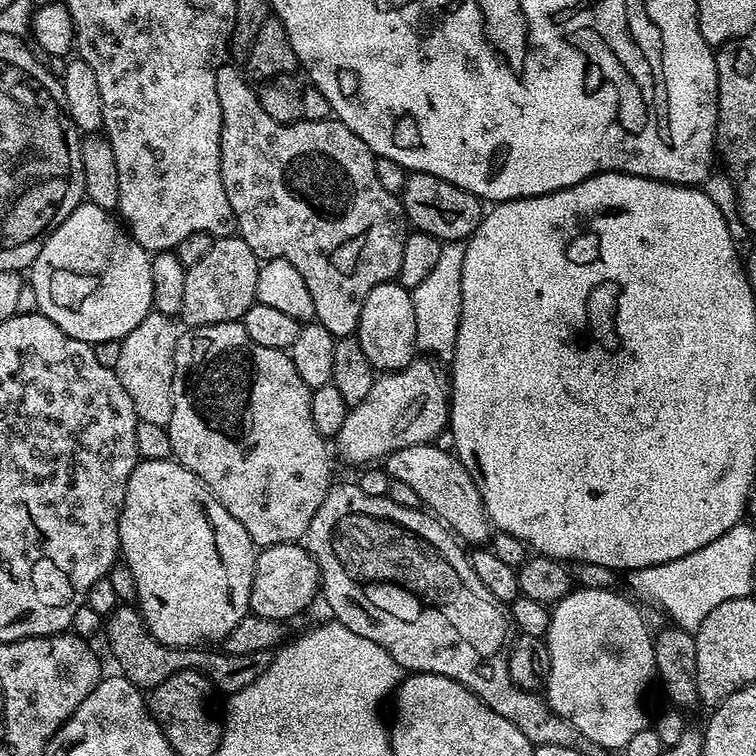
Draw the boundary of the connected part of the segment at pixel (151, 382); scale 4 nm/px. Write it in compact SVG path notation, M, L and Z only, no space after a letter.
M153 310L120 341L122 355L114 371L122 382L122 390L126 390L126 394L130 394L130 402L134 402L137 420L158 422L165 426L170 422L170 414L174 410L174 350L181 334L176 324L173 317L163 316L161 312Z

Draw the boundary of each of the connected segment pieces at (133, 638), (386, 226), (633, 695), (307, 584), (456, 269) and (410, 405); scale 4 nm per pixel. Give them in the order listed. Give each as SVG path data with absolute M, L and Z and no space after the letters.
M117 603L112 615L107 617L108 648L114 659L120 663L119 671L130 683L141 690L156 688L166 678L179 672L201 672L217 693L231 694L246 690L254 678L258 678L270 666L273 658L271 651L258 654L230 654L223 650L205 650L199 648L171 648L158 642L144 627L144 619L133 605Z
M232 62L220 67L214 90L218 90L218 106L222 106L222 186L226 186L226 198L230 198L230 210L234 210L236 232L254 250L257 260L285 260L302 274L314 301L315 323L326 326L334 337L351 336L358 326L366 294L374 286L399 277L402 246L406 246L410 231L401 197L378 182L378 157L354 130L335 118L301 118L293 124L274 122L262 110L257 89L248 85L249 77L235 67L239 68Z
M573 587L565 597L551 605L550 615L548 618L548 631L546 633L546 643L548 645L548 653L550 654L550 670L548 671L548 682L546 685L546 699L548 705L562 718L566 718L566 722L570 722L577 730L580 731L583 739L591 742L593 745L601 744L604 748L616 748L623 750L626 742L630 742L630 738L634 738L634 734L638 734L638 730L649 727L650 716L648 720L648 712L644 709L644 695L648 692L648 683L653 683L656 676L656 663L654 662L654 646L652 645L654 636L644 625L644 616L627 600L624 596L619 596L616 590L612 588L582 588Z
M303 543L279 544L257 551L248 603L251 615L288 622L291 616L306 611L320 591L320 571L316 559L309 554Z
M458 240L441 243L438 262L434 270L416 288L411 289L414 302L414 326L416 347L421 353L441 352L444 358L451 357L458 338L458 322L462 314L462 262L464 244Z
M417 358L402 370L377 375L370 394L349 407L346 422L334 437L335 455L337 452L348 464L366 466L387 458L394 450L431 444L445 432L449 427L450 384L445 373L443 376L428 360Z

